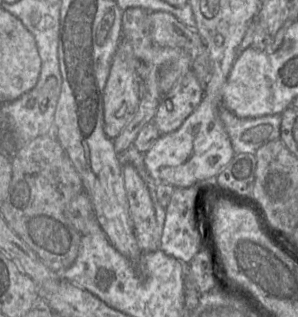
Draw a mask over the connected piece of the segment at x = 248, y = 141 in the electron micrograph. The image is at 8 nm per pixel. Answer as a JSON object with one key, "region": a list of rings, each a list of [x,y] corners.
{"region":[[[221,107],[220,118],[235,154],[254,155],[261,146],[279,140],[281,114],[239,118]]]}

